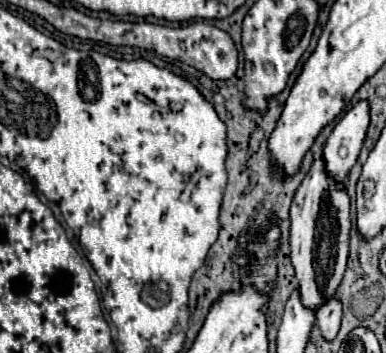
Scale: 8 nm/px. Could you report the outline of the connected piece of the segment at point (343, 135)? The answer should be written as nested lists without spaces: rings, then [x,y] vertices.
[[[366,99],[358,101],[344,117],[336,123],[324,145],[324,161],[328,173],[336,181],[344,181],[356,163],[366,129],[370,125],[370,103]]]

